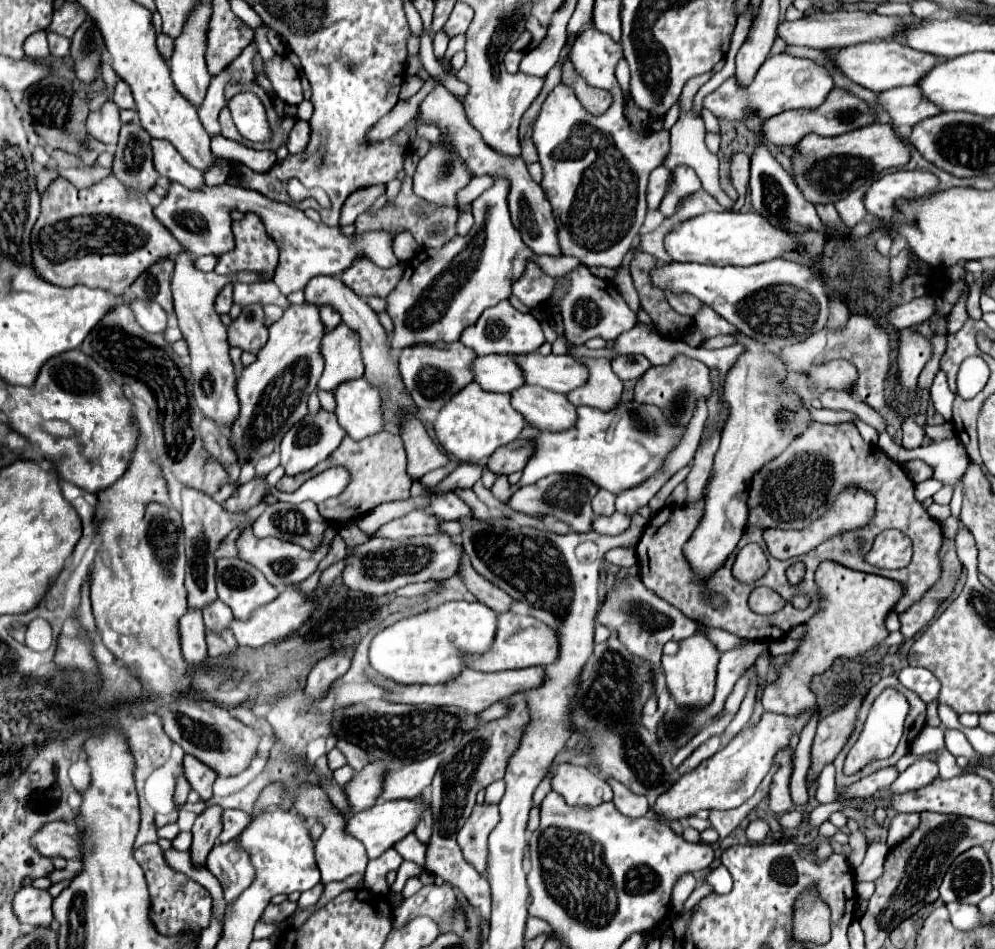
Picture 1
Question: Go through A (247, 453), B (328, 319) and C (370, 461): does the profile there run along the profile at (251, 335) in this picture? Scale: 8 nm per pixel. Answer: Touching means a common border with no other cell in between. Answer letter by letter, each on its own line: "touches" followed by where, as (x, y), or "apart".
A: touches (265, 341)
B: apart
C: apart

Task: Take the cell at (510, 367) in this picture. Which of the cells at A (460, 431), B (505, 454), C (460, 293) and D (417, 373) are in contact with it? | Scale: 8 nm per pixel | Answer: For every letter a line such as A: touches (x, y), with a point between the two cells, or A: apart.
A: touches (490, 391)
B: apart
C: apart
D: touches (472, 370)

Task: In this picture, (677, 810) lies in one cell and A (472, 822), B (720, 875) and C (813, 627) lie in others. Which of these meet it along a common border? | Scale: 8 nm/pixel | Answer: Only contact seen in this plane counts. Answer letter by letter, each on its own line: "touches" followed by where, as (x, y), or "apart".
A: apart
B: apart
C: touches (788, 714)

